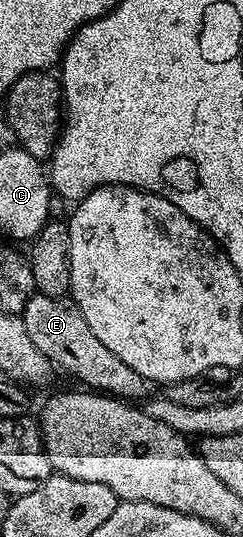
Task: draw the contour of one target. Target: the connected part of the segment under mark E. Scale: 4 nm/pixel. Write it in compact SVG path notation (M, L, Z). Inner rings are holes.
M36 292L29 304L25 304L21 317L33 344L41 348L41 352L52 364L58 369L60 366L65 373L72 374L84 387L124 400L143 400L148 397L147 379L133 372L133 368L129 368L125 360L117 360L117 356L113 356L113 352L109 352L109 348L105 348L105 344L97 340L97 335L89 329L85 316L81 316L77 304L70 297L55 297Z

